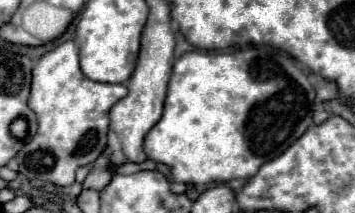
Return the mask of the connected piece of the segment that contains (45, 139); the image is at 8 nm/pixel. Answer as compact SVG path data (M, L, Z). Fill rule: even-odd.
M65 41L63 45L55 47L47 55L39 59L39 63L33 69L33 79L31 79L31 93L29 93L29 107L35 111L39 129L35 137L17 153L17 163L19 163L19 173L23 173L27 179L41 179L41 181L51 181L55 185L73 185L75 183L75 173L81 165L91 165L99 153L103 151L107 143L107 129L109 129L109 111L111 107L121 101L127 95L125 85L111 85L111 83L97 83L91 81L83 75L79 67L79 47L75 41ZM47 155L51 155L53 165L45 165Z

